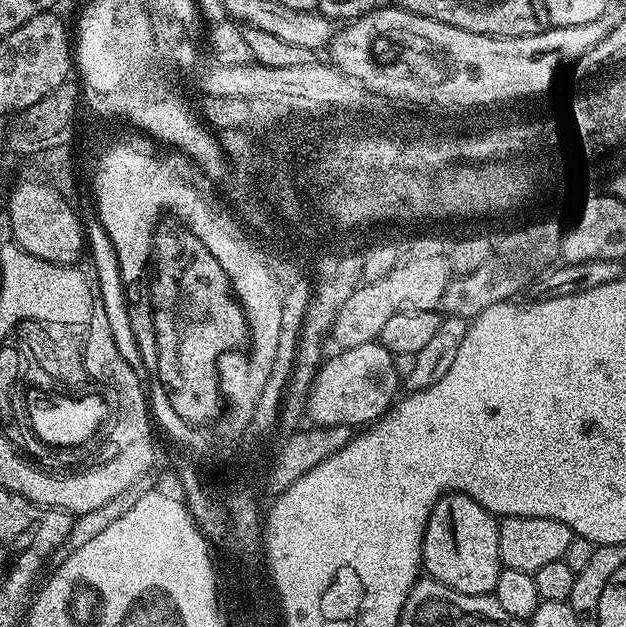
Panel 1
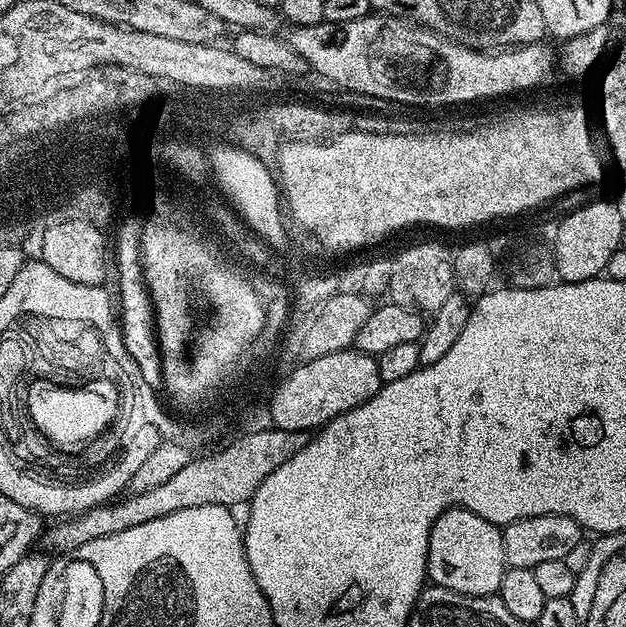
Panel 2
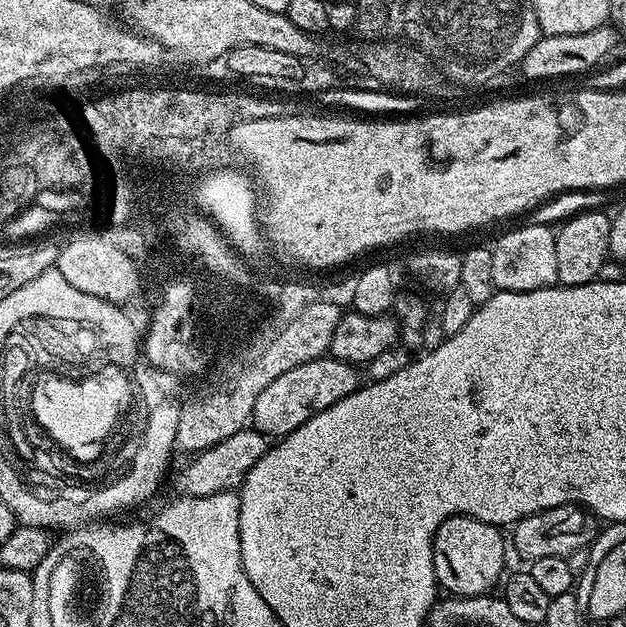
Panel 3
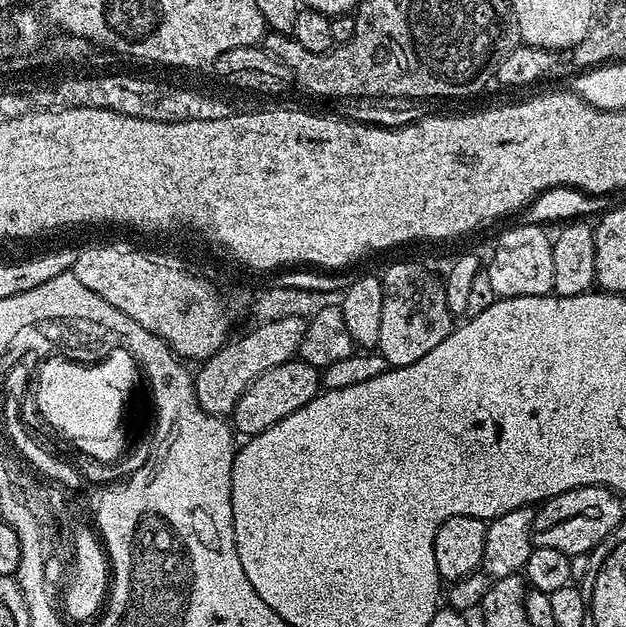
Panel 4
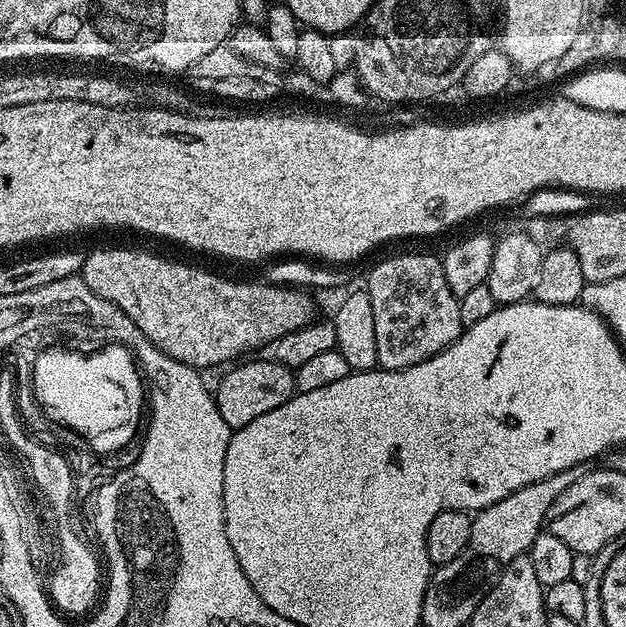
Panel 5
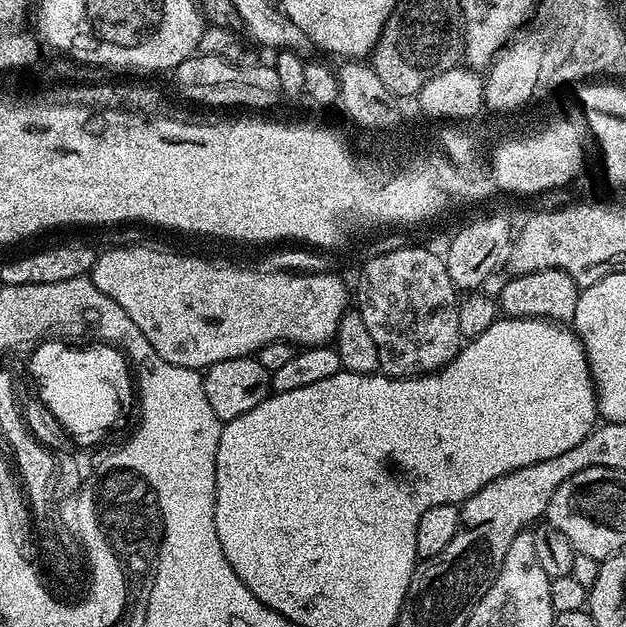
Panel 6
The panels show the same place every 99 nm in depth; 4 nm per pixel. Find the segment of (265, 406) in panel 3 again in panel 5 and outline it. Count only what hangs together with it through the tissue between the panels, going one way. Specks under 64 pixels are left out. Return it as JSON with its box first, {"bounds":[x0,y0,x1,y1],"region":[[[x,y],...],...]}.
{"bounds":[214,358,297,430],"region":[[[248,358],[240,362],[245,364],[237,363],[232,366],[237,368],[229,367],[229,372],[221,378],[220,385],[215,385],[214,388],[218,414],[222,414],[226,426],[233,430],[247,426],[249,422],[254,422],[254,418],[262,418],[262,414],[270,414],[274,406],[282,406],[282,402],[286,402],[297,393],[296,374],[293,369],[279,364],[275,358],[252,359],[256,358]]]}

